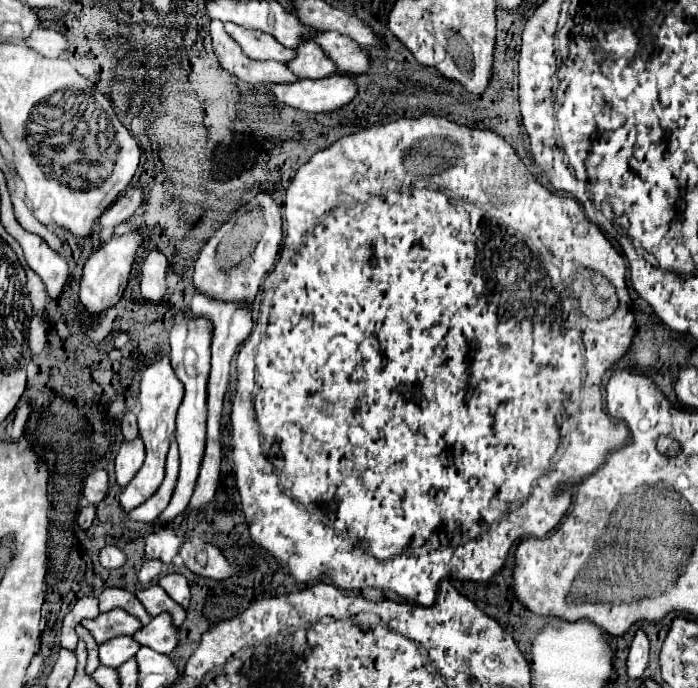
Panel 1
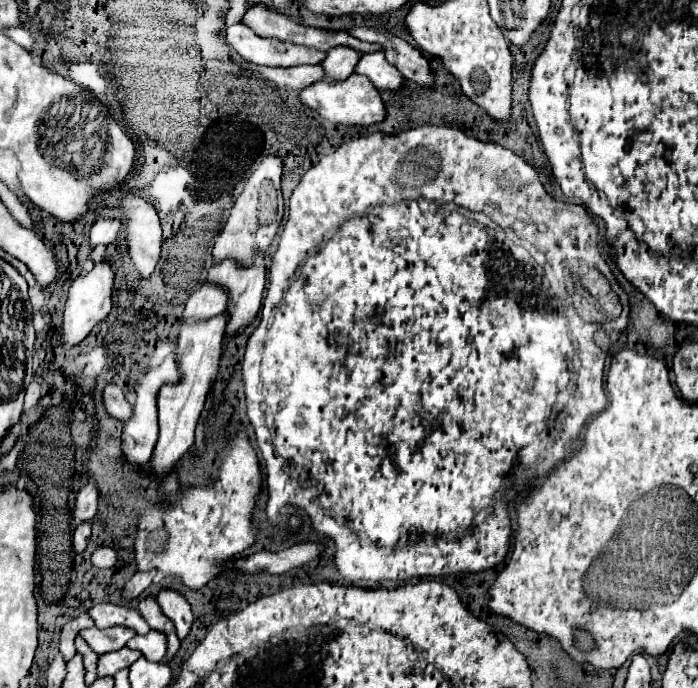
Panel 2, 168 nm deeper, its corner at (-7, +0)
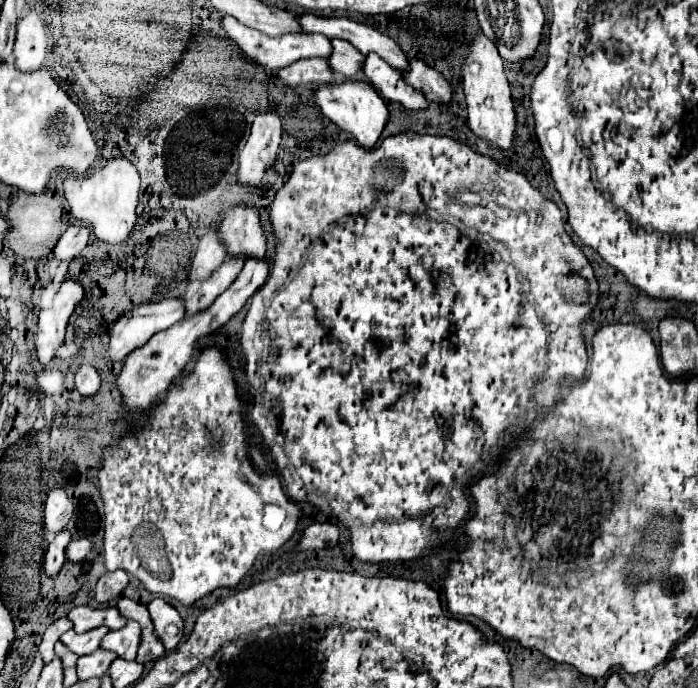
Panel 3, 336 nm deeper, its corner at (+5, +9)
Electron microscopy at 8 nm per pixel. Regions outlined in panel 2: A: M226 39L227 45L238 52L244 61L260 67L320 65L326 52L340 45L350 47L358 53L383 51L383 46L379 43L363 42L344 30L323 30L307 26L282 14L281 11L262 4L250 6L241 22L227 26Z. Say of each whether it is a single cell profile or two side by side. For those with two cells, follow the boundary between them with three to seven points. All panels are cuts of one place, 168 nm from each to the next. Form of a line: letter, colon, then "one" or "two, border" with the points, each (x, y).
A: two, border (242, 21), (258, 35), (275, 37), (307, 47), (314, 47), (325, 52)

